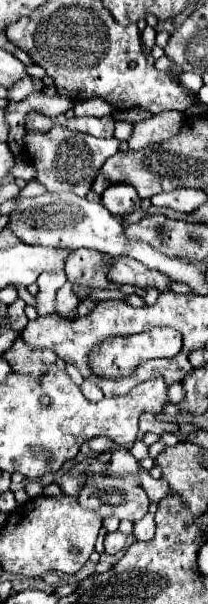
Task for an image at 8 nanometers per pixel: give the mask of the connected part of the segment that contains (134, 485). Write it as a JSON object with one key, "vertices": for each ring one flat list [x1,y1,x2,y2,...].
{"vertices":[[126,448,114,450,112,460,108,462,108,474,104,474,104,478,88,478,88,482,84,482,84,486,78,494,80,506,84,506,88,510,96,510,102,520,108,516,116,516,120,520,138,522,148,512,148,504,150,504,142,486,136,482,139,468,139,462]]}

